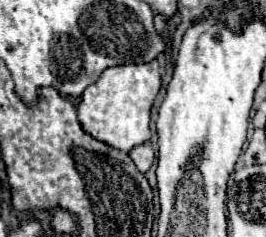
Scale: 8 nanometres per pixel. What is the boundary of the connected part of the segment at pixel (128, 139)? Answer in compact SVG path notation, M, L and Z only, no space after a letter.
M151 61L145 65L118 65L105 69L97 83L89 85L81 95L77 117L83 131L121 151L131 151L135 145L147 143L151 139L149 111L161 87L159 70L158 61Z

